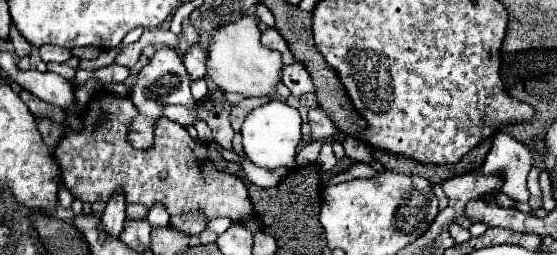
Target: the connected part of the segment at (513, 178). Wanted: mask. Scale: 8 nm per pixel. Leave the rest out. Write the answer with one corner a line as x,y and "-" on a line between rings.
498,133
492,141
492,147
484,163
474,171
480,175
500,175
504,185
502,193
515,202
527,202
530,192
527,188
527,176
532,167
534,155
530,149
506,133

